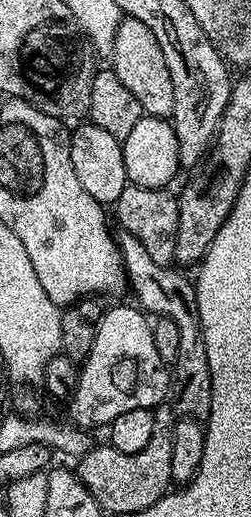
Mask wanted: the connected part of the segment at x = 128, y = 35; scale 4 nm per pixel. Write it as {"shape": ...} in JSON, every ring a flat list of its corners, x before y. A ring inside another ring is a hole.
{"shape":[[131,16,119,22,108,61,116,78,136,94,136,102,140,102,145,115,173,117,176,97,172,95,172,74,168,74,168,62,164,58,164,50,160,50,160,42,156,42,156,34,152,34,144,22,136,22,136,18]]}

